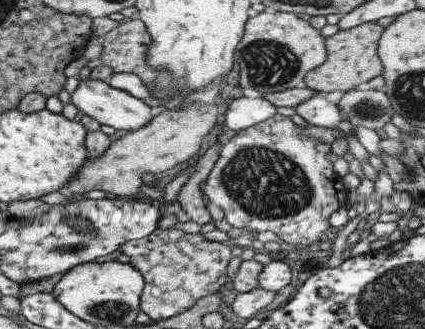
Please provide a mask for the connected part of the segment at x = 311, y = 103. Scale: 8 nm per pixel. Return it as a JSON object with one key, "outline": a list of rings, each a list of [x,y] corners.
{"outline":[[[318,92],[307,102],[295,106],[295,112],[304,118],[310,125],[318,125],[325,128],[336,128],[342,121],[339,106],[333,104],[327,94]]]}

